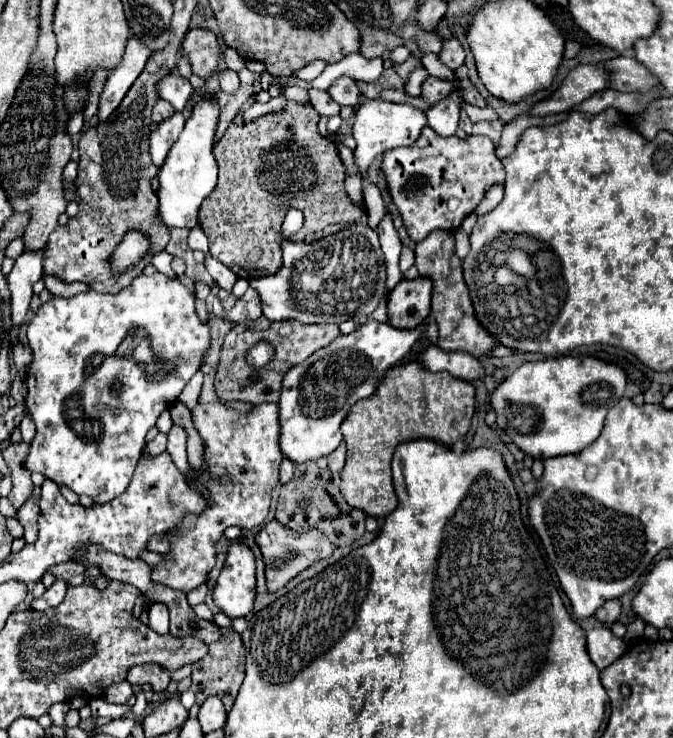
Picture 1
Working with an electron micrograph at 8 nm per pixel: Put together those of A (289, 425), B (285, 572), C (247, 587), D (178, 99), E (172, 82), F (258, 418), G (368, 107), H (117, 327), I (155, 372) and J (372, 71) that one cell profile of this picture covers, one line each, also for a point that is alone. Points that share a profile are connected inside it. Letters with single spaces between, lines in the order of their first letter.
A
B
C
D E
F
G
H I
J

